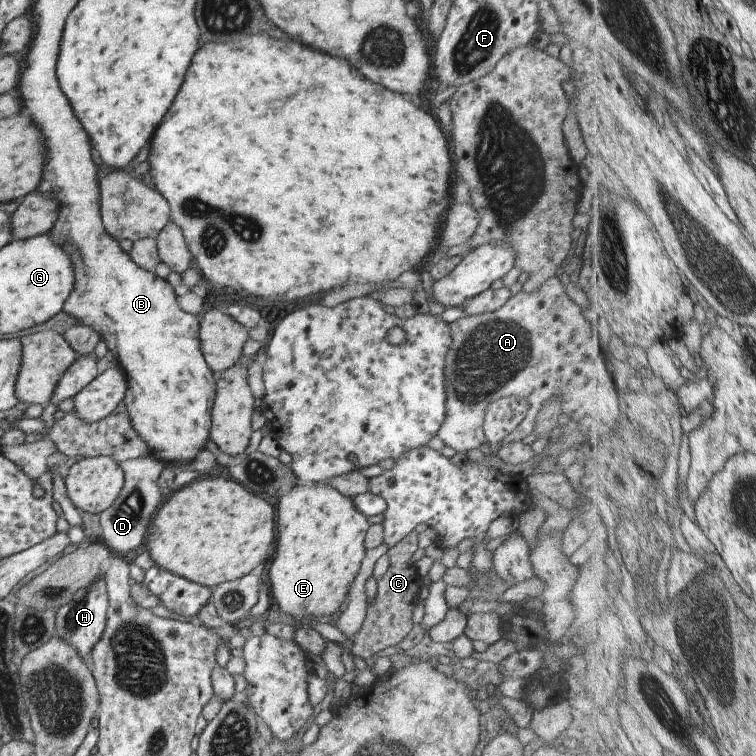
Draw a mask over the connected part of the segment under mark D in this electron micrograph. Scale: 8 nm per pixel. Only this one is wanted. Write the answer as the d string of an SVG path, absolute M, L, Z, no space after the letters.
M155 457L126 459L118 464L124 472L124 486L114 501L114 504L100 513L100 526L102 526L102 542L114 554L130 554L140 544L145 542L148 526L152 522L156 510L160 508L162 494L158 479L167 465Z

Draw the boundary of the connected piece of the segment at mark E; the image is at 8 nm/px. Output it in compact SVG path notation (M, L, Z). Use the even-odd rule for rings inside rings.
M327 484L298 485L278 502L276 554L272 558L272 576L268 570L265 581L279 609L293 620L302 623L328 616L347 604L352 583L366 556L364 538L370 526L368 517L356 510L350 498Z

